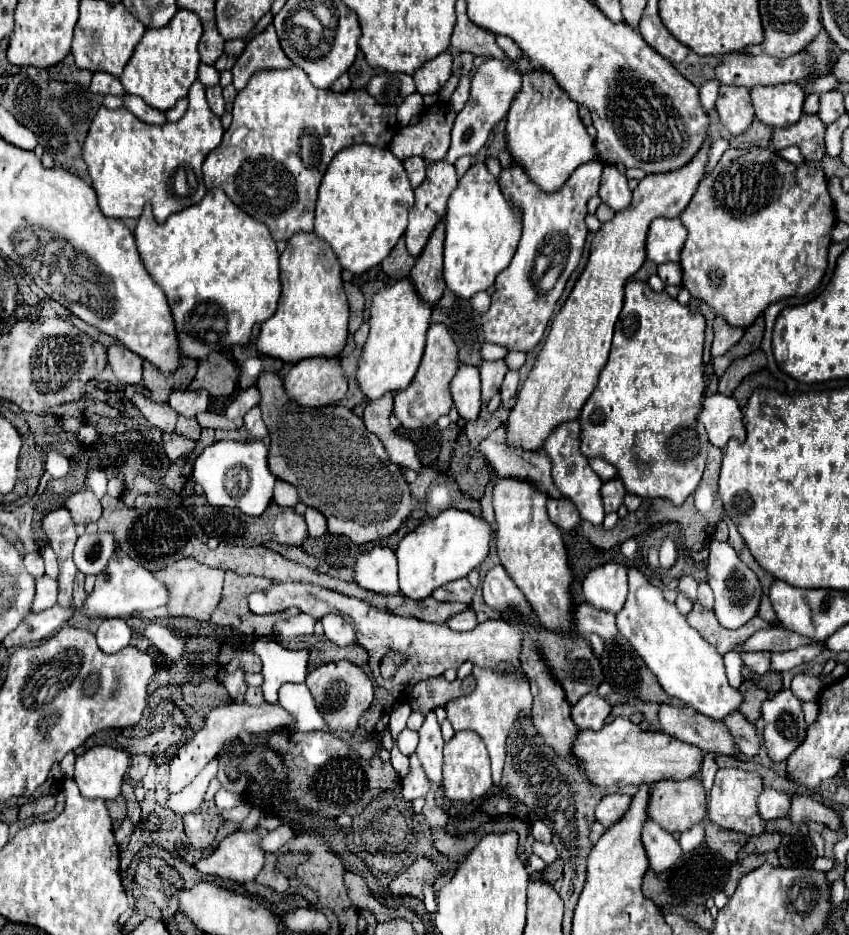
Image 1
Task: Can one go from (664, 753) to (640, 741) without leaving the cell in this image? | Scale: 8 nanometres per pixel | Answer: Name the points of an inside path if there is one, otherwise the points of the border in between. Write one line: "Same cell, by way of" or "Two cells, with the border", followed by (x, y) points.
Same cell, by way of (653, 747)

